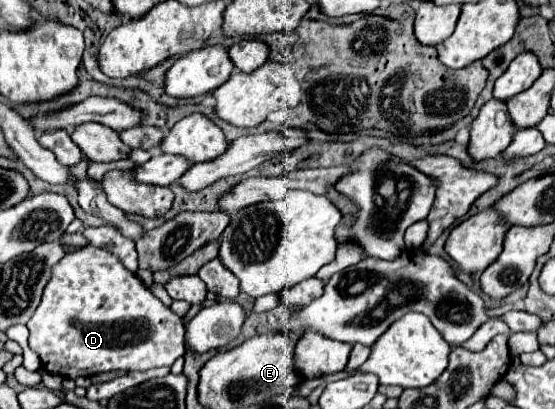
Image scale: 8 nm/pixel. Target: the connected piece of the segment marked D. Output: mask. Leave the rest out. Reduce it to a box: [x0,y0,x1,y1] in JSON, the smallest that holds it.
[28,246,184,380]

